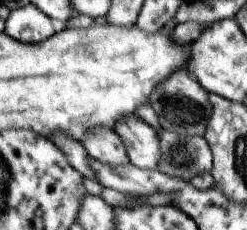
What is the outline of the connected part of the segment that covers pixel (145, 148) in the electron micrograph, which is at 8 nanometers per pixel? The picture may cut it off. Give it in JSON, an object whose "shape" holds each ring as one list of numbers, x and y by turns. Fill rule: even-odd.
{"shape":[[128,114,114,124,113,132,120,138,128,161,136,169,157,170,160,160,160,142,156,133,139,117]]}

